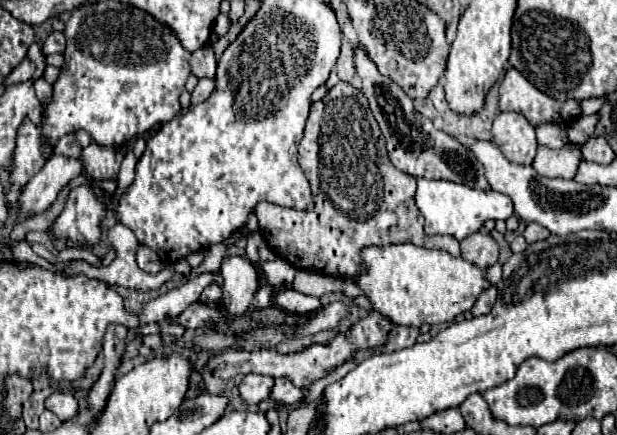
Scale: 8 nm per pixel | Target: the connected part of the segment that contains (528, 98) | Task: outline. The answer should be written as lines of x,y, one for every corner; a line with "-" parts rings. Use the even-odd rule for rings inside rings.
509,68
501,82
499,108
523,114
533,126
541,122
567,122
567,118
579,114
579,102
559,102
545,96
515,68

